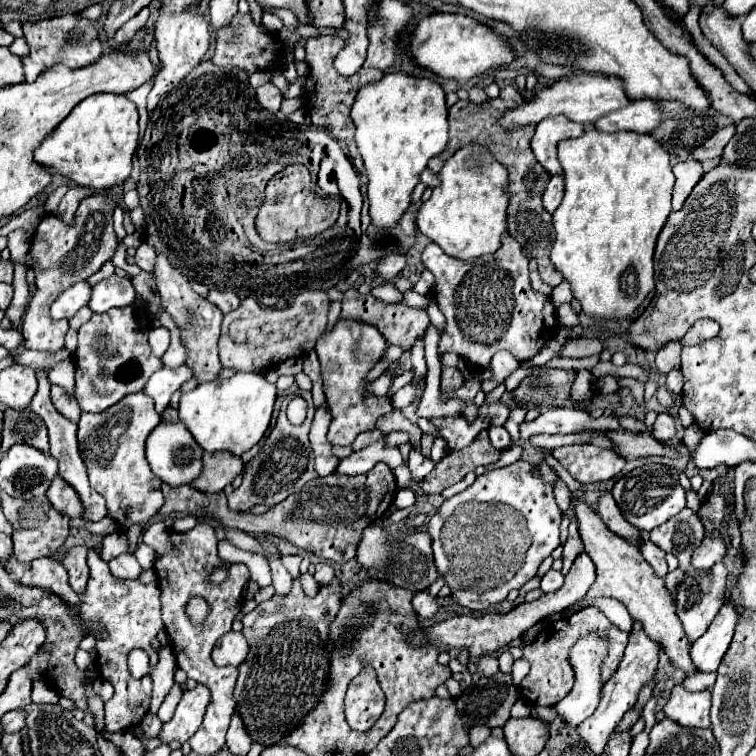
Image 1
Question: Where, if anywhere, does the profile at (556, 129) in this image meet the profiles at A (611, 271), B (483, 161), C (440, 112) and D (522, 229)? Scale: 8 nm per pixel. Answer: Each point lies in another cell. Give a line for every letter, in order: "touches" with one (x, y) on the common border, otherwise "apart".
A: touches (559, 142)
B: apart
C: apart
D: touches (535, 156)

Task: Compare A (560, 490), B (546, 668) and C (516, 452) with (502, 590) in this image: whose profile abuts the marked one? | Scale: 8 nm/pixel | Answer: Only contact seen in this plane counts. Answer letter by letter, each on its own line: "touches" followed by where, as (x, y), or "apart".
A: touches (555, 499)
B: apart
C: touches (503, 466)

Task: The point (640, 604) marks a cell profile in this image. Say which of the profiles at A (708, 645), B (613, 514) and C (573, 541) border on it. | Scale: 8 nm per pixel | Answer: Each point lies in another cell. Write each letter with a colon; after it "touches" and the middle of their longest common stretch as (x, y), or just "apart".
A: touches (691, 659)
B: touches (613, 531)
C: touches (579, 534)

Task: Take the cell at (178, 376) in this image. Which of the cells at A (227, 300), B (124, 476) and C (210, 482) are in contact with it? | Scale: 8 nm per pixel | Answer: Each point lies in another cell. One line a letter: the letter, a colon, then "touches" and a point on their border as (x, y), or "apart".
A: apart
B: touches (153, 400)
C: apart

